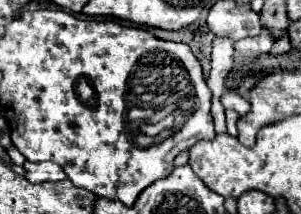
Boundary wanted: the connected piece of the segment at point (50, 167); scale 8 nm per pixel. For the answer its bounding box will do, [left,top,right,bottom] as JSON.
[24,162,66,182]

